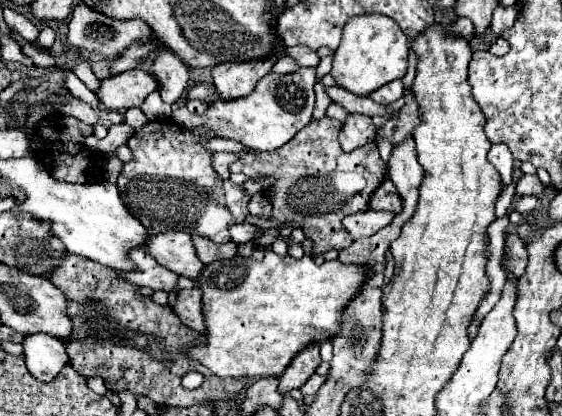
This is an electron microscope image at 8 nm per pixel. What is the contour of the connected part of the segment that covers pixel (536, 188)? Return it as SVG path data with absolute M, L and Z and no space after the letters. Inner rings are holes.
M523 175L517 183L516 193L521 196L535 195L535 197L541 199L543 193L545 193L545 187L543 187L543 183L539 181L537 175Z

